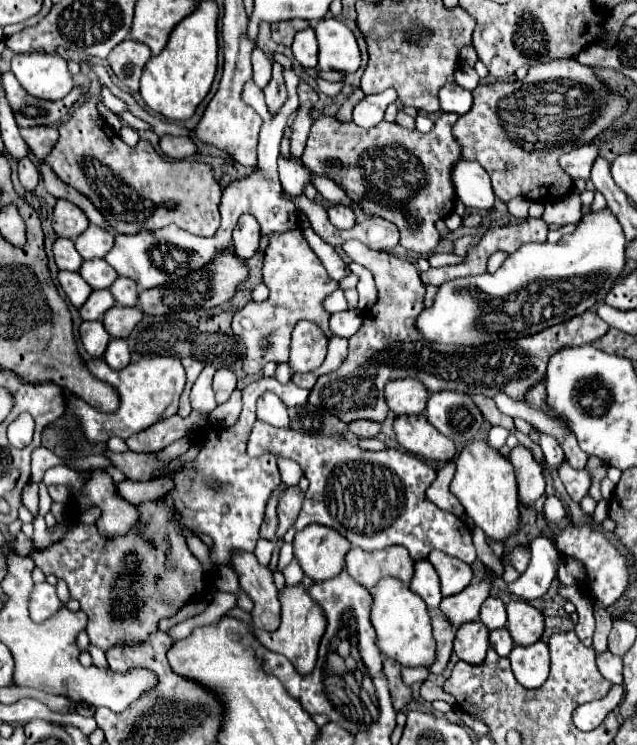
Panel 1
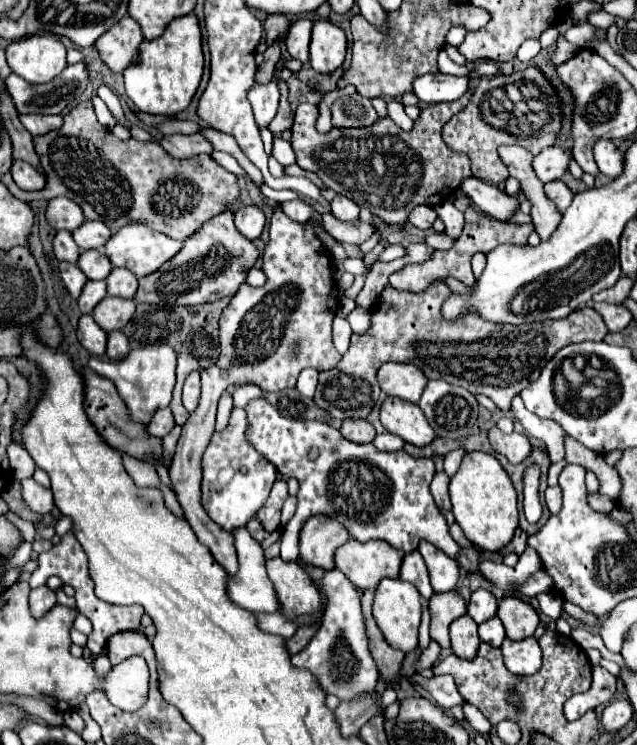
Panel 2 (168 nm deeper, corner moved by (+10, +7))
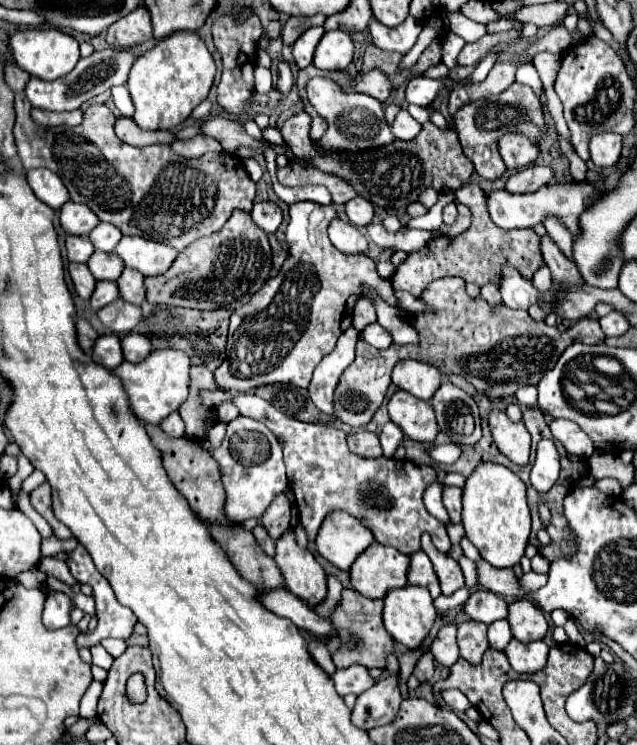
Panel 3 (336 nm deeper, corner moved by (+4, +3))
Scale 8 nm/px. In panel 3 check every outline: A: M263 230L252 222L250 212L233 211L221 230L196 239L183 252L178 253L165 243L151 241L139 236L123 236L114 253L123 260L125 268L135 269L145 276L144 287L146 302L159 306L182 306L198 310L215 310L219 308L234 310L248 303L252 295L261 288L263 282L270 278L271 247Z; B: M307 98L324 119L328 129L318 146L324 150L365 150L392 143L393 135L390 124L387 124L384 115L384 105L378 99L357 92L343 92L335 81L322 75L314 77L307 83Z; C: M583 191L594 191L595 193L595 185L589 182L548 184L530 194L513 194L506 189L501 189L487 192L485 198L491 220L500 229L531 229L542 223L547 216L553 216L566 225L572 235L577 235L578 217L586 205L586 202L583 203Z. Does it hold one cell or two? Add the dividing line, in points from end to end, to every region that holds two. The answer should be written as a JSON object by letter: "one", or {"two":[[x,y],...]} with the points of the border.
{"A":{"two":[[178,253],[162,274],[145,277]]},"B":"one","C":"one"}

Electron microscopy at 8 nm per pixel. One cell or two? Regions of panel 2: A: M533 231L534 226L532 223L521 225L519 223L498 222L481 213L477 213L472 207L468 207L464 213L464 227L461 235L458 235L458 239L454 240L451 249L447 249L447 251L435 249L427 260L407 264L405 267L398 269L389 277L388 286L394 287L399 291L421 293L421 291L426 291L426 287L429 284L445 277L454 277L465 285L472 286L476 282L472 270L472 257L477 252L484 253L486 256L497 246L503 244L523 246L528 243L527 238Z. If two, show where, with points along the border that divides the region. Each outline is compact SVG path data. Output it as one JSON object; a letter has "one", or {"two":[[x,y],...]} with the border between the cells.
{"A":"one"}

